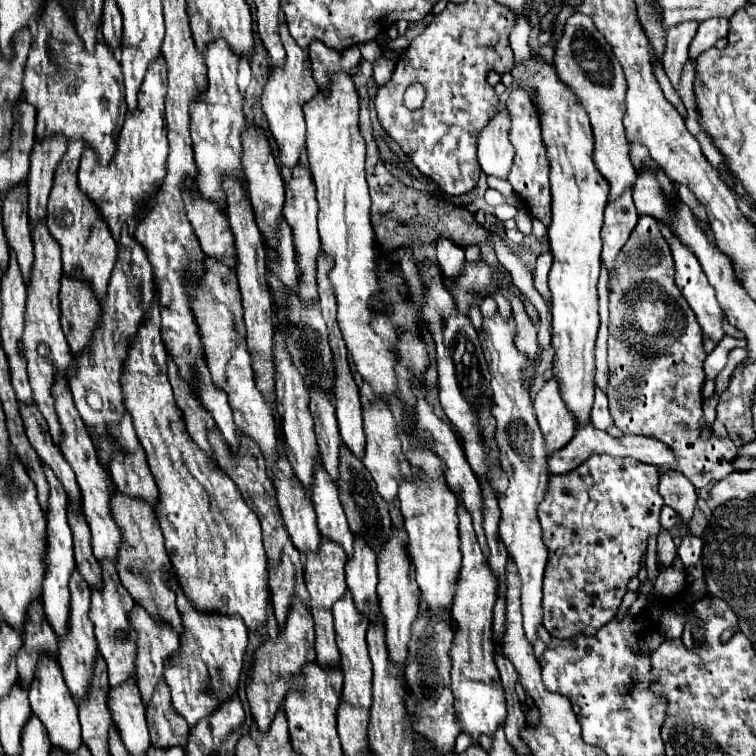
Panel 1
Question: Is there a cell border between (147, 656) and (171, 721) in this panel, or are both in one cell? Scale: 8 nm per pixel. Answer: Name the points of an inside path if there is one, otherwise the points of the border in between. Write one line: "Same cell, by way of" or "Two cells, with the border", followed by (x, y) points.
Two cells, with the border (145, 704), (148, 704), (150, 702), (153, 692), (155, 692), (156, 685), (159, 684), (161, 680), (163, 680)

